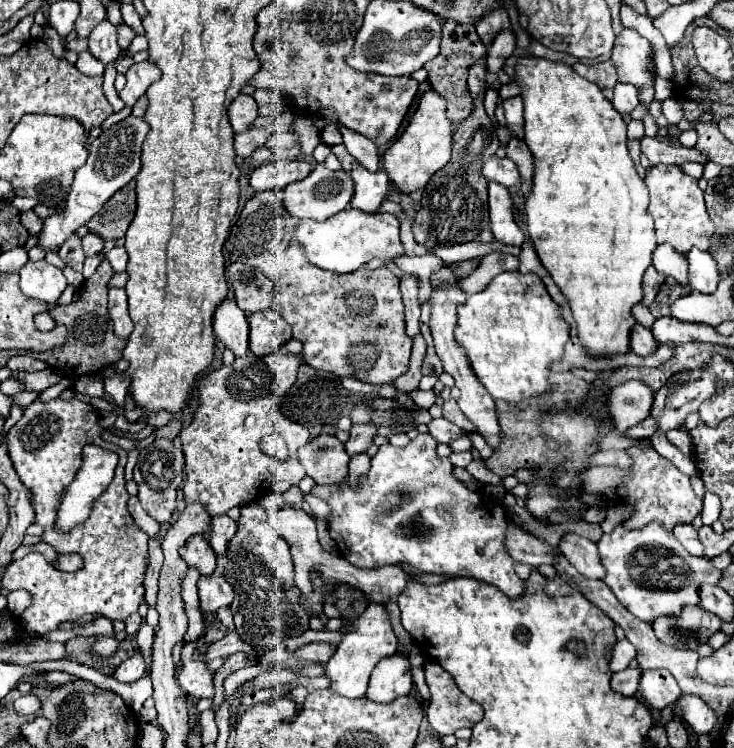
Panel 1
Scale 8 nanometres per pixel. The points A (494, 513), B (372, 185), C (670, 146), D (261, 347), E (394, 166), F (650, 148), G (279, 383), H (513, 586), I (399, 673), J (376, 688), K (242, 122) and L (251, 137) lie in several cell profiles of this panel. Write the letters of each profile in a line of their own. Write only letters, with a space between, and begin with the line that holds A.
A H
B
C F
D
E
G
I J
K
L

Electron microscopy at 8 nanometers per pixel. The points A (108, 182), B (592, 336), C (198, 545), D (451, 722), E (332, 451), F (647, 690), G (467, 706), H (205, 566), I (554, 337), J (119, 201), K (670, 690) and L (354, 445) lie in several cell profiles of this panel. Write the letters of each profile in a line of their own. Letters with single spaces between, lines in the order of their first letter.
A
B
C H
D G
E
F K
I
J
L

